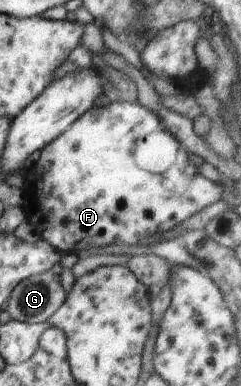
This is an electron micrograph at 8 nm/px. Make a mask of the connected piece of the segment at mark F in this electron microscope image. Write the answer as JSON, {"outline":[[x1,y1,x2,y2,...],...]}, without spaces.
{"outline":[[138,99,136,101,114,101,104,107,93,106,84,115,78,117,68,127,67,131,64,131,52,143,42,148,39,158,31,164,30,168,23,168,25,185,22,187,24,195,20,207,24,211,25,219,32,225,33,230,39,237,46,239,47,243,50,243,54,249,58,249,63,255,77,253,80,249,90,250,94,247,99,248,110,245,137,246,138,243,144,243,146,237,162,235,222,199,223,185,220,185,220,183,215,184,198,173,198,166,191,162,189,154,178,139,162,125,162,119,159,118,158,114,142,106]]}

